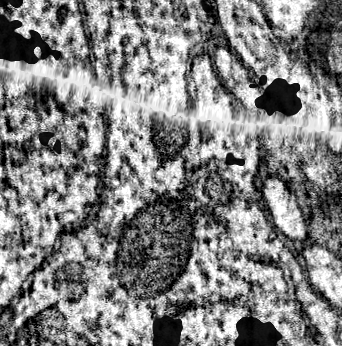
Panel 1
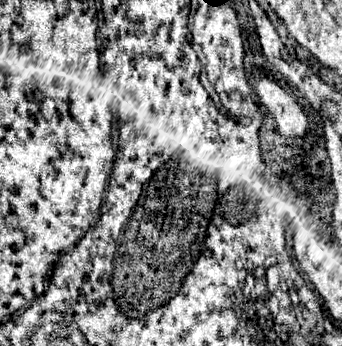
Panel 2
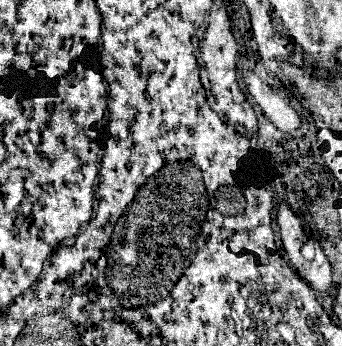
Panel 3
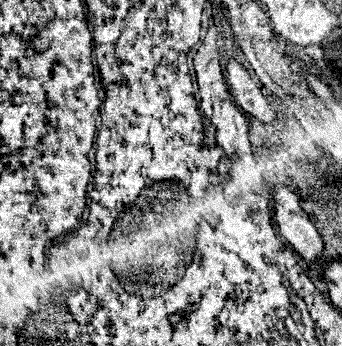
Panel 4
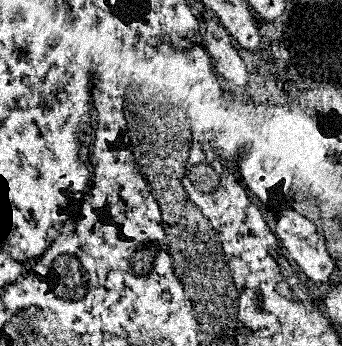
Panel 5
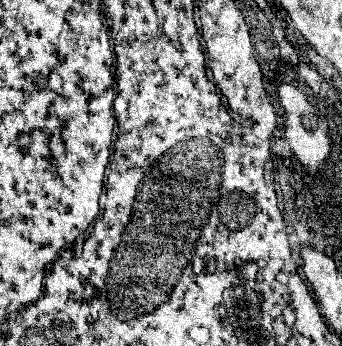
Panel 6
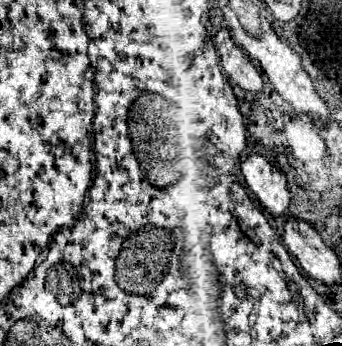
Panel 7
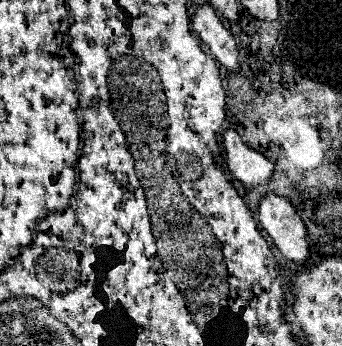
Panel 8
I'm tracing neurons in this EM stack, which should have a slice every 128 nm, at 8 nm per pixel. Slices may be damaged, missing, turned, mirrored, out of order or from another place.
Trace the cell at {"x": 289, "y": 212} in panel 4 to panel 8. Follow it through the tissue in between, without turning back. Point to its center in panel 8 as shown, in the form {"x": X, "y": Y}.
{"x": 253, "y": 169}

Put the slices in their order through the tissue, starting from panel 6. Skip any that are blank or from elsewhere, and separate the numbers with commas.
6, 2, 3, 4, 1, 7, 5, 8

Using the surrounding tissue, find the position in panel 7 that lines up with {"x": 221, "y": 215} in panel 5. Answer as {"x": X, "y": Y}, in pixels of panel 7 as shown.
{"x": 213, "y": 205}

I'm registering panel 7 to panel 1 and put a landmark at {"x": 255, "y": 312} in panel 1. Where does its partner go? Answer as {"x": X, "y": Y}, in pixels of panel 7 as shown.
{"x": 247, "y": 304}

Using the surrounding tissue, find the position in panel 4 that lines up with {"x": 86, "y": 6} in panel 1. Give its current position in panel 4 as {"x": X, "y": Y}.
{"x": 87, "y": 11}

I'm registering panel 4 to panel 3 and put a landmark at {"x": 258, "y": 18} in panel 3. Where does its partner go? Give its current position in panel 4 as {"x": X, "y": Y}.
{"x": 252, "y": 22}

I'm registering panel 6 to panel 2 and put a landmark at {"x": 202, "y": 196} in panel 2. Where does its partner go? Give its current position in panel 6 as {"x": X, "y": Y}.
{"x": 198, "y": 194}

